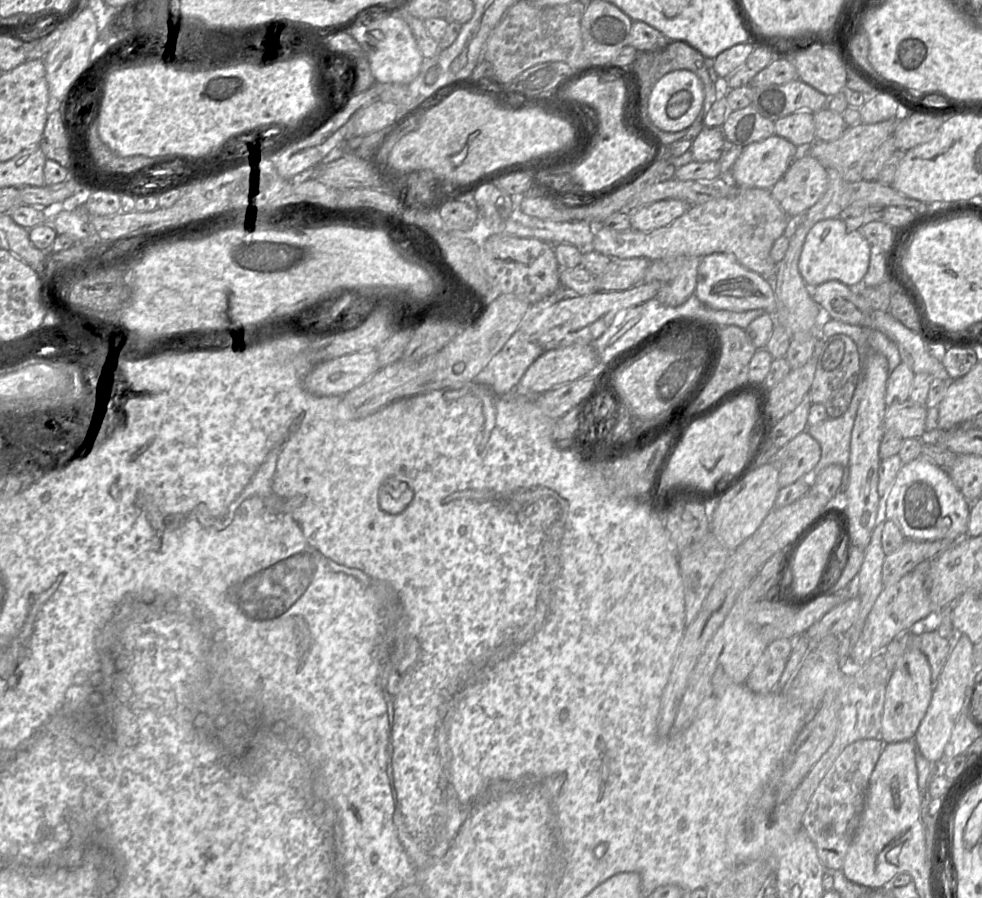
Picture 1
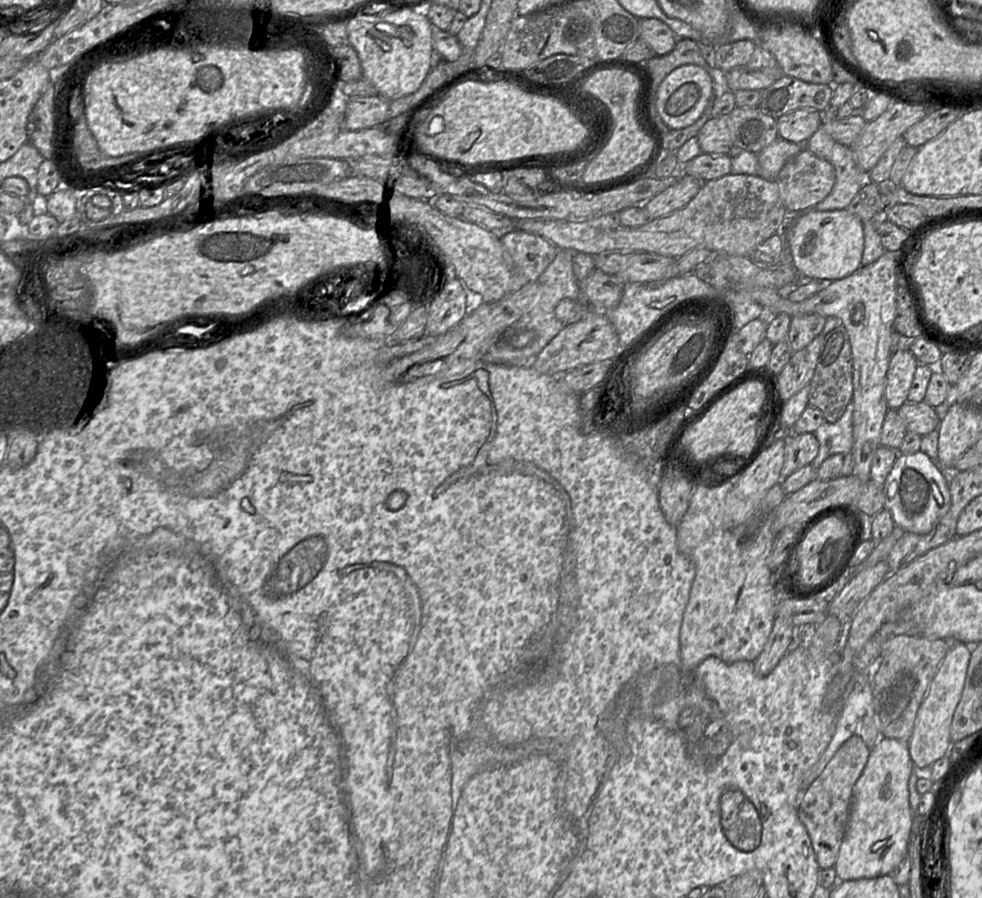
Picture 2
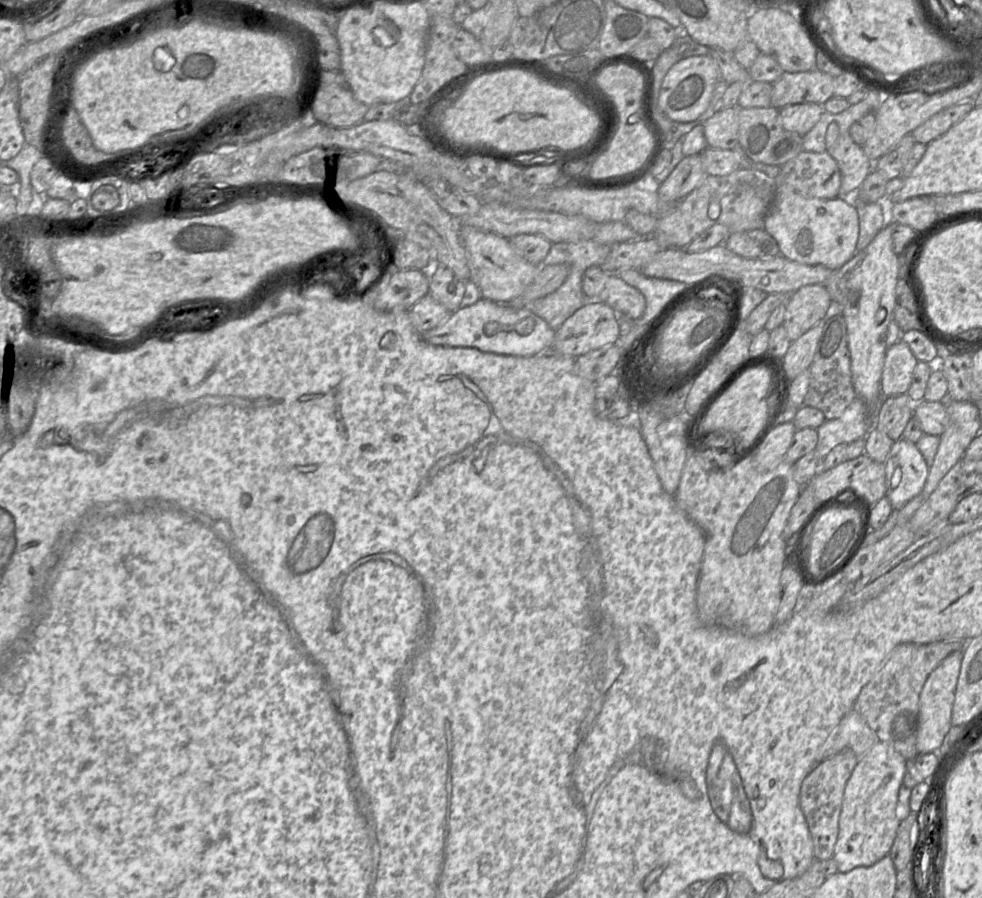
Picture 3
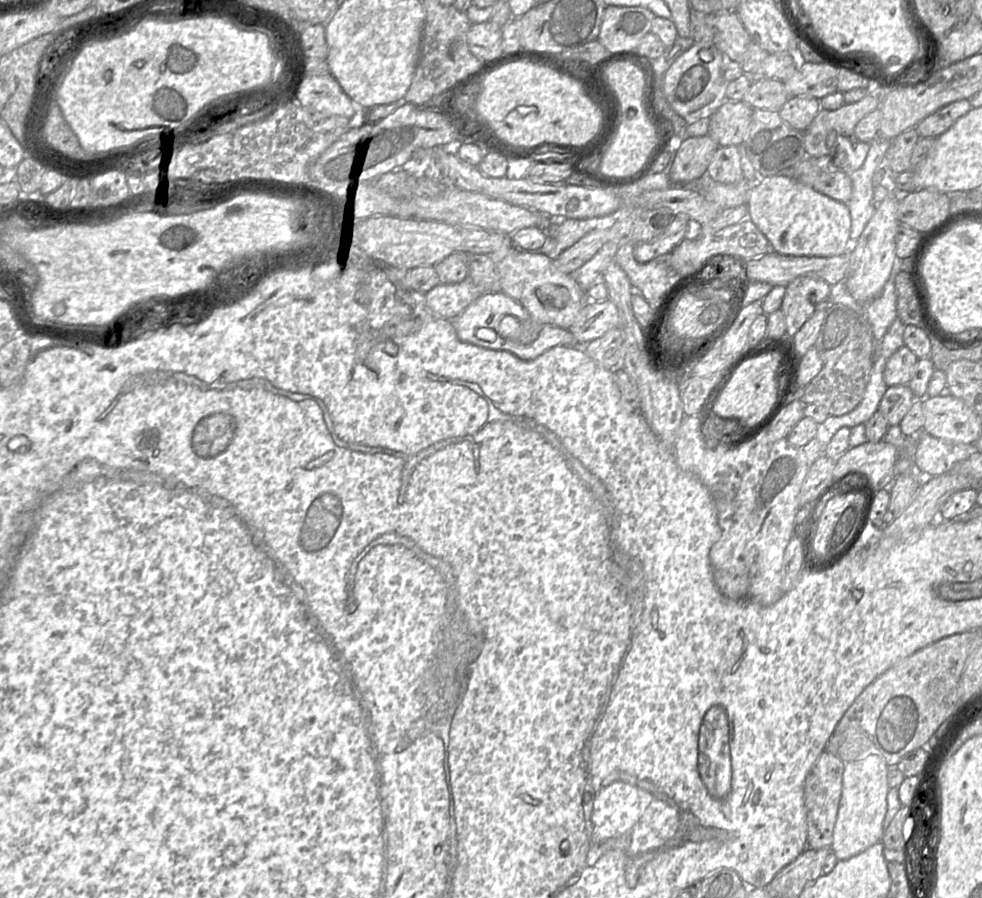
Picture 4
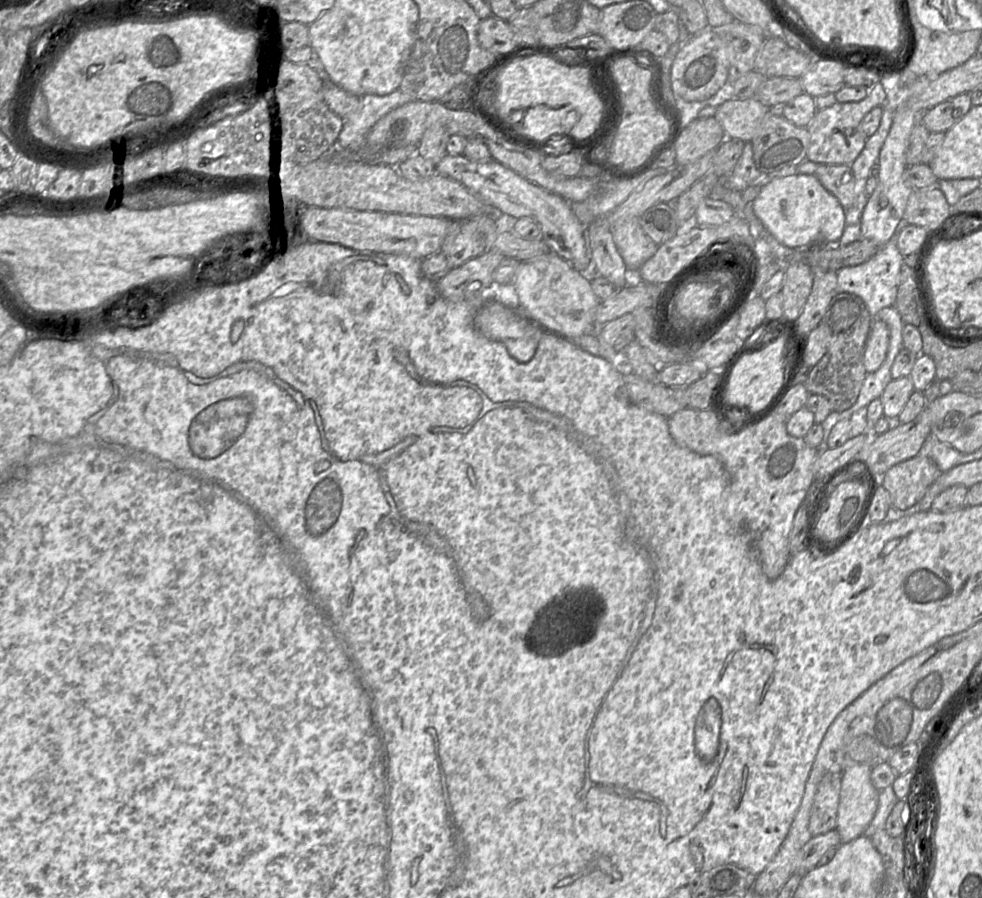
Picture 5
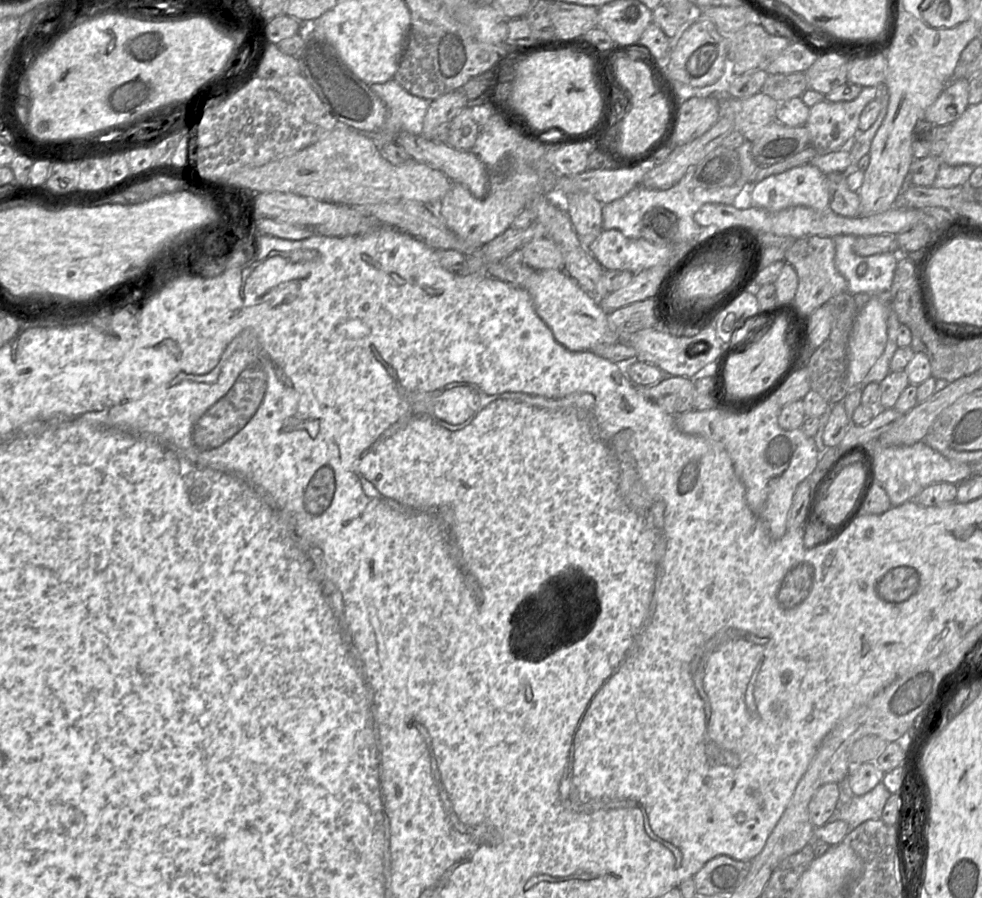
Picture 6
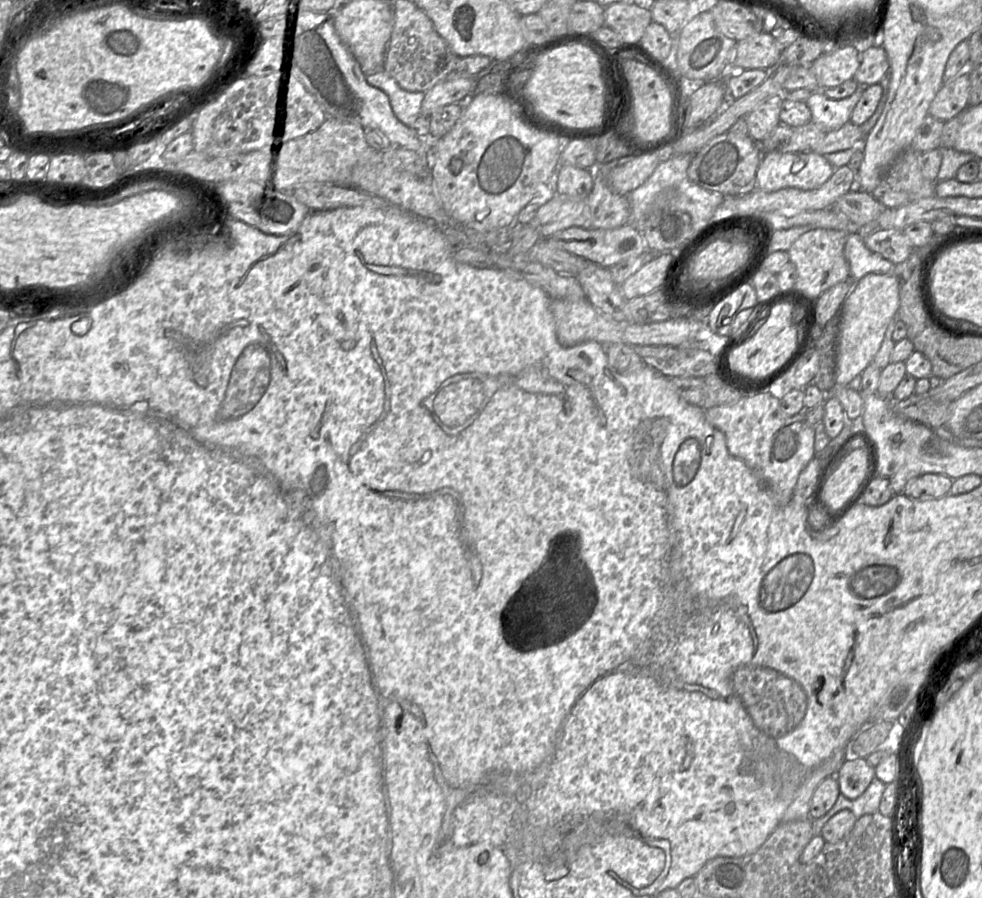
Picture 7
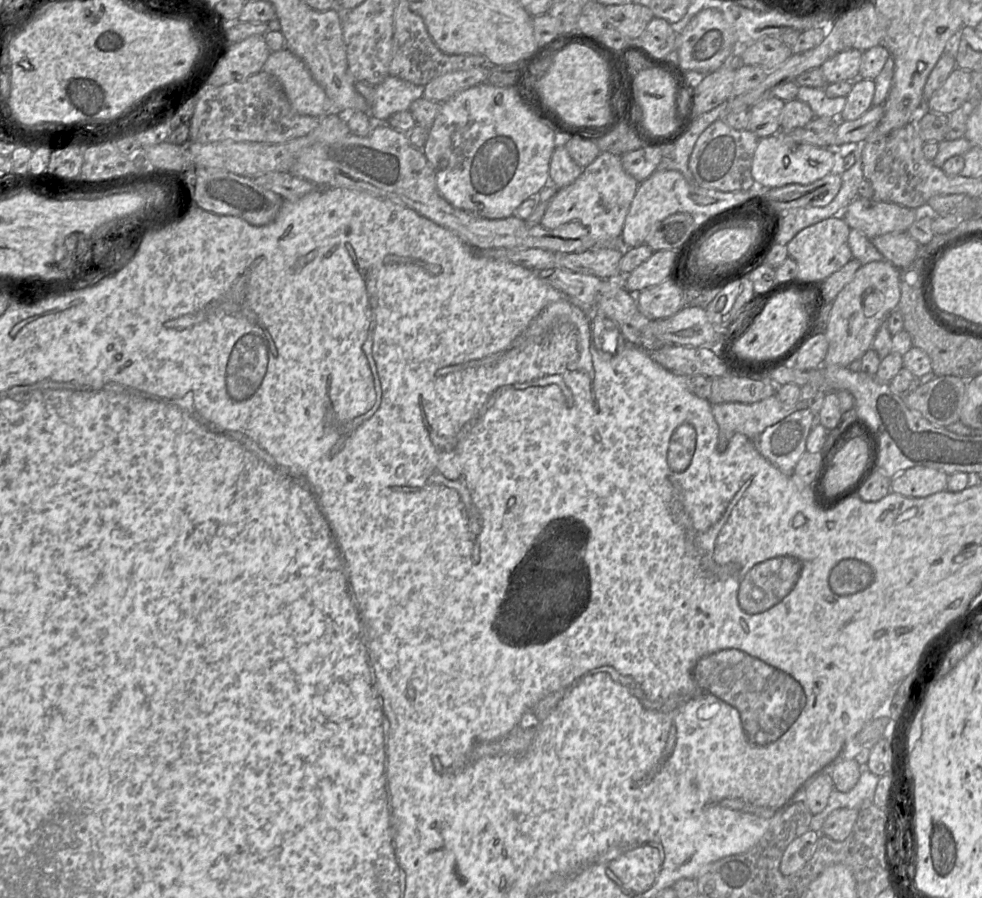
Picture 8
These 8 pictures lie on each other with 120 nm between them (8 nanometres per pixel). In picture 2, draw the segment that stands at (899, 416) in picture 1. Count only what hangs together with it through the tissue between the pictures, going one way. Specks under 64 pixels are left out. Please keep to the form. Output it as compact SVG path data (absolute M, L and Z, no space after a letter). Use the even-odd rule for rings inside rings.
M906 402L897 409L907 432L927 435L936 430L940 424L940 415L935 408L921 402Z

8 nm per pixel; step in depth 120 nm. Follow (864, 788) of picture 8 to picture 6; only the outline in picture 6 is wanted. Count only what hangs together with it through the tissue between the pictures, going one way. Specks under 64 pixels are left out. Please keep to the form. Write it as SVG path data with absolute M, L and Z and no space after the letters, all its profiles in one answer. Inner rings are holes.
M880 782L870 792L840 802L828 822L843 820L851 831L867 820L881 819L882 810L890 795L886 786Z

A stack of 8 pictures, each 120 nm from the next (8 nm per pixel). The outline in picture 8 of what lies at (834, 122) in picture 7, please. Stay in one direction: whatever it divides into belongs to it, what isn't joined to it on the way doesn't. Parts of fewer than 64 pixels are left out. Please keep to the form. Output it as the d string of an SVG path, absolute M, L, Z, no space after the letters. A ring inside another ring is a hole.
M799 86L797 98L808 104L820 118L838 118L845 107L846 97L830 97L823 88Z

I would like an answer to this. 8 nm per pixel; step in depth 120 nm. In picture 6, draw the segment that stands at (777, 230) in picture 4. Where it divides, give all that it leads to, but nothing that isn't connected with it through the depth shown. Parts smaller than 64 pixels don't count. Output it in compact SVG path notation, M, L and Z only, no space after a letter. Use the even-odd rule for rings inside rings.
M811 163L771 175L753 184L750 188L750 195L752 206L760 207L769 212L778 212L795 206L805 206L818 211L830 211L827 175Z

